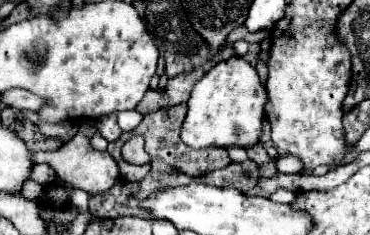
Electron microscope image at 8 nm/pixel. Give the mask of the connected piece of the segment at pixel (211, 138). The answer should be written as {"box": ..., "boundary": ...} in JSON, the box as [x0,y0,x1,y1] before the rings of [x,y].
{"box":[182,57,266,149],"boundary":[[[230,57],[216,63],[204,77],[194,85],[188,115],[182,125],[182,141],[192,149],[210,145],[228,147],[250,147],[260,141],[262,115],[266,105],[266,89],[260,85],[256,69],[242,57]]]}

